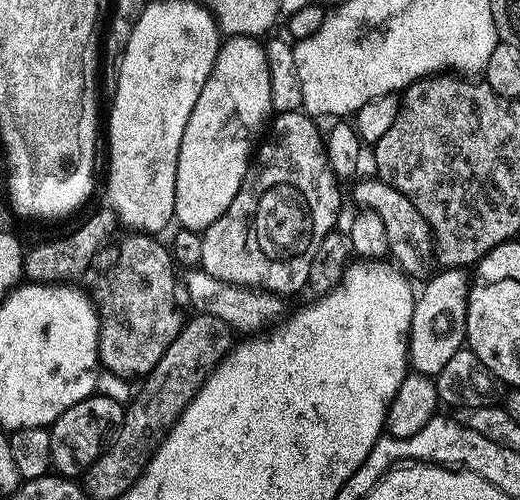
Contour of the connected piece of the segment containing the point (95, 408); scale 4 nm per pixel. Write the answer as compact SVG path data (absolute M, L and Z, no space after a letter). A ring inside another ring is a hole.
M99 395L86 397L80 403L68 407L68 411L56 418L48 429L51 466L63 477L81 478L87 467L113 442L125 414L122 403Z

